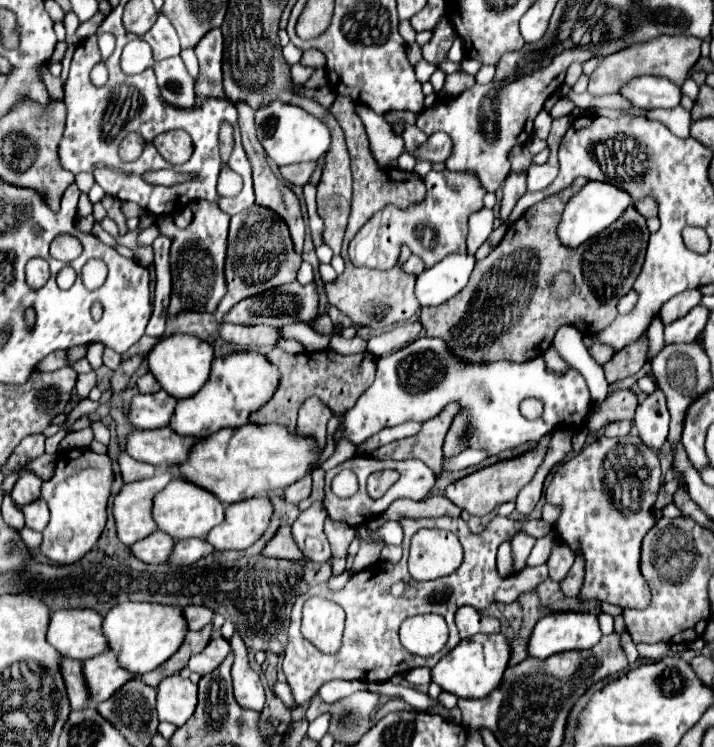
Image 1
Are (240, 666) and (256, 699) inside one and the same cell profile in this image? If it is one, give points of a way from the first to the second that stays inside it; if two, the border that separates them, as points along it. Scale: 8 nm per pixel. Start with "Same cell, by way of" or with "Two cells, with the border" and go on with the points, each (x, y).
Same cell, by way of (243, 683)

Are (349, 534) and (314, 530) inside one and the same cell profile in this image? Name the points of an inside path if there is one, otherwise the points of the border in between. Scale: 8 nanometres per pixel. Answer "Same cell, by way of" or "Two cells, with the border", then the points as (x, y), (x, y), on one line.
Two cells, with the border (327, 517), (325, 519), (324, 528), (326, 536), (328, 537), (331, 546), (333, 559)

